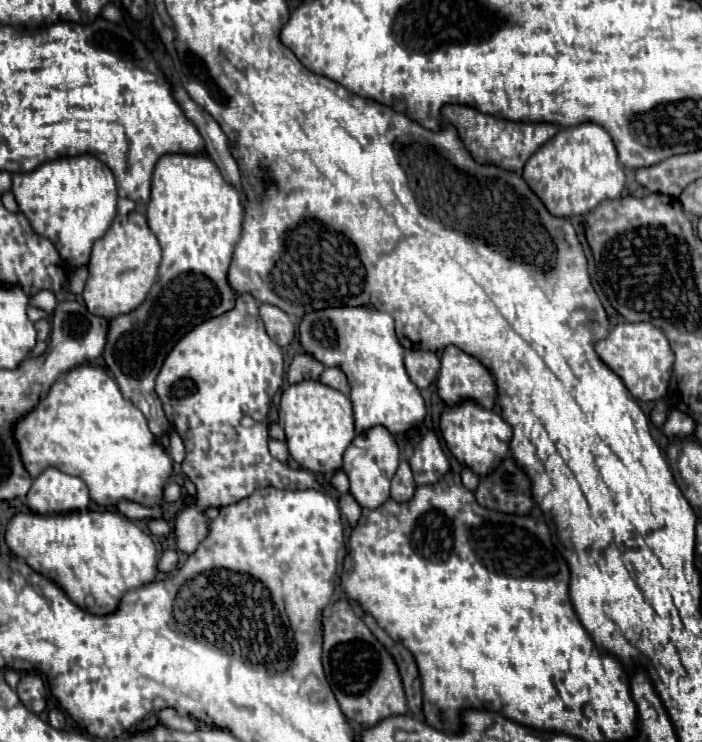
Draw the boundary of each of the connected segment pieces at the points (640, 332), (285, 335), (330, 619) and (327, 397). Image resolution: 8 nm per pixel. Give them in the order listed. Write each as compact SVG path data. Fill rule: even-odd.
M620 322L608 332L606 338L596 342L594 348L598 358L624 380L624 386L636 400L650 402L666 396L674 354L666 336L658 328L652 328L648 322Z
M260 304L260 318L266 326L268 336L276 344L286 346L286 344L292 342L294 324L292 324L292 320L288 318L288 314L284 310L280 310L278 306L272 306L272 304Z
M342 598L326 606L322 612L322 624L322 666L342 714L360 726L374 726L382 718L406 714L408 706L398 668L390 654L384 650L384 646L356 614L350 600Z
M304 380L292 384L282 392L278 408L278 424L286 432L290 456L306 470L328 474L342 468L342 454L354 438L352 402L342 392L320 384L318 380Z

